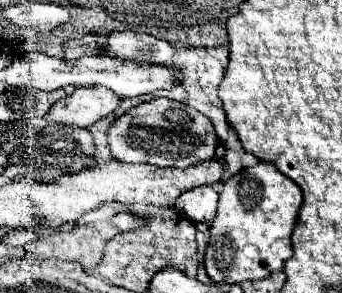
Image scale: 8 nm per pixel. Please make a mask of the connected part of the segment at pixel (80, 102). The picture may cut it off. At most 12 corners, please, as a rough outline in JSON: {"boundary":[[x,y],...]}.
{"boundary":[[76,89],[50,109],[54,123],[88,127],[122,99],[88,99]]}

